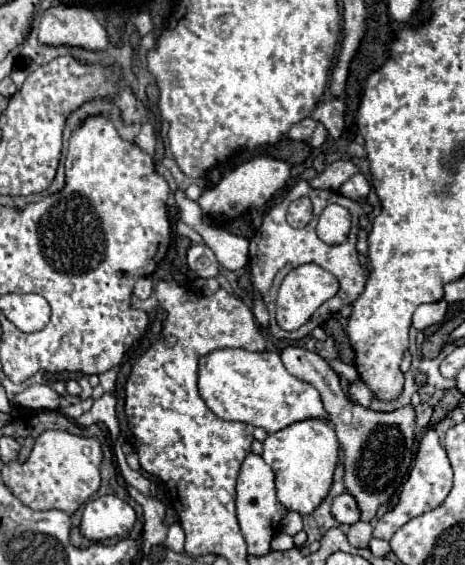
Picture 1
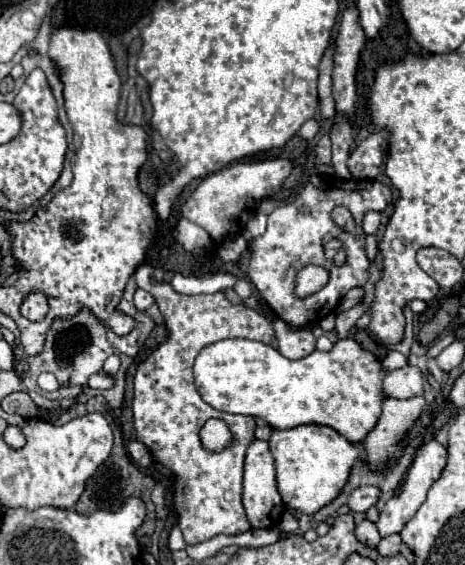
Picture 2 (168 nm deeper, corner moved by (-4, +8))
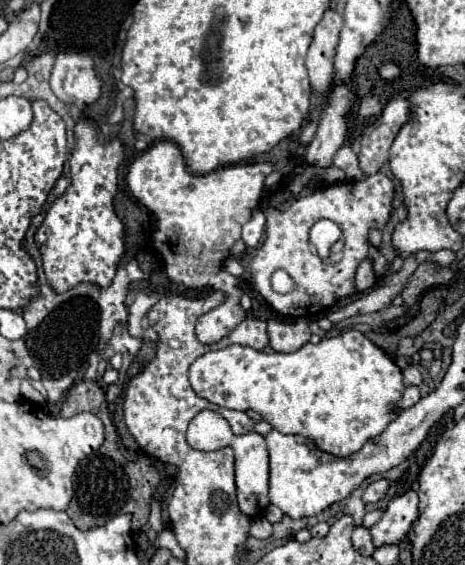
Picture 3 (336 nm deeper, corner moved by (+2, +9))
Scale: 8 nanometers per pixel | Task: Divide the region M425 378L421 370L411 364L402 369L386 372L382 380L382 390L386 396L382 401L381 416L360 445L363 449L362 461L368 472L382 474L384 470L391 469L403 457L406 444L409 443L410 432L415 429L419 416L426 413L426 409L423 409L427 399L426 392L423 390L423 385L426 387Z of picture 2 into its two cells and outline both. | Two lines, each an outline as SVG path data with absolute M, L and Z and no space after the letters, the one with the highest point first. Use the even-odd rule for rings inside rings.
M408 364L402 369L386 372L382 380L384 395L394 399L410 399L418 395L425 396L423 385L426 387L426 377L418 367Z
M421 395L410 399L394 399L394 397L385 396L382 401L382 413L377 424L367 433L360 445L363 449L362 461L368 472L382 474L384 470L391 469L403 457L406 444L409 443L410 432L415 429L419 416L426 413L426 409L423 409L426 399L427 397Z

